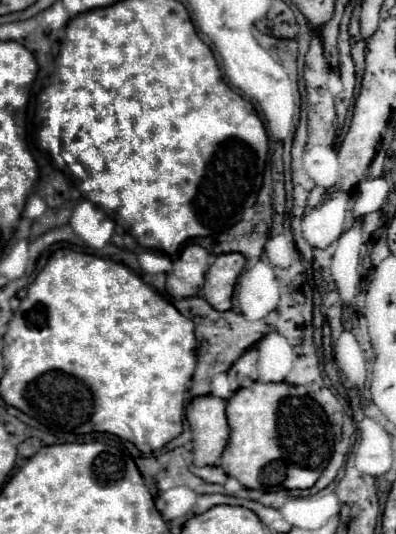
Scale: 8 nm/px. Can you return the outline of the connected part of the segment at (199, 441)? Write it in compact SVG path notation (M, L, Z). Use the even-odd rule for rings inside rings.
M211 395L193 399L187 407L187 421L193 431L195 465L219 465L221 451L229 441L225 401Z

